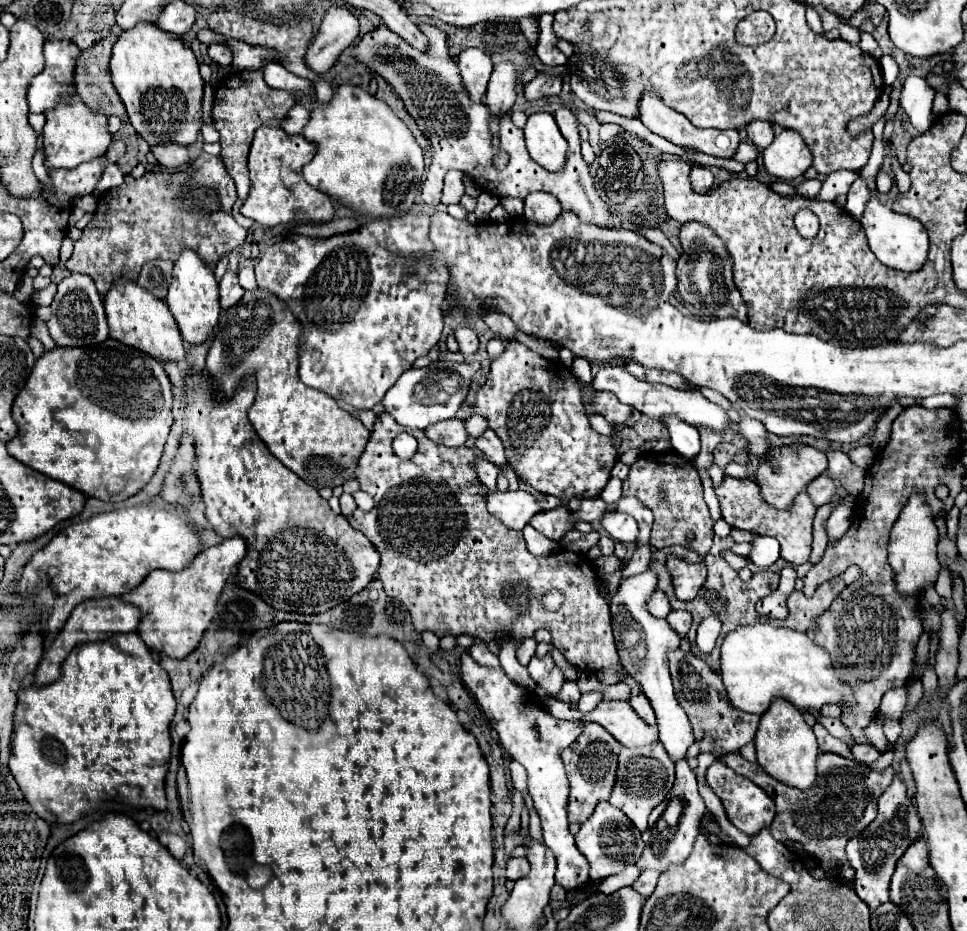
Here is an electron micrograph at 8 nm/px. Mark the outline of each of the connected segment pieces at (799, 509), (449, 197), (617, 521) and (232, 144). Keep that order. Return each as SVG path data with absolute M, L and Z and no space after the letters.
M724 476L724 482L720 488L716 488L718 500L720 500L720 508L722 508L722 518L732 526L732 528L742 528L742 530L750 530L756 532L760 536L774 536L780 542L780 556L788 562L788 564L804 564L810 558L810 546L812 546L812 520L816 514L816 504L812 502L812 498L802 492L796 498L796 504L788 510L778 510L774 506L770 506L768 502L764 502L764 498L760 496L760 486L756 482L752 482L750 478L738 480L732 476Z
M448 170L444 176L442 204L458 204L464 194L464 176L458 170Z
M608 512L608 516L602 518L604 530L618 542L630 544L638 540L638 524L632 516L624 516L618 512Z
M240 70L238 74L232 74L228 78L228 82L218 82L216 90L214 90L214 106L212 106L212 120L216 130L220 132L220 158L226 164L226 170L230 172L230 176L236 182L238 188L238 198L244 202L248 198L250 192L250 178L248 178L248 166L246 166L246 158L248 158L248 150L250 150L250 142L254 138L256 128L268 124L268 126L280 126L282 120L286 118L288 110L292 106L296 106L298 100L292 92L286 90L278 90L278 88L270 88L264 82L264 70Z

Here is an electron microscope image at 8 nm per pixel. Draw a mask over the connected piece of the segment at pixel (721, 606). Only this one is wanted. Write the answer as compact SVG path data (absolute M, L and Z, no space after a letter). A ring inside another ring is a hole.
M706 554L706 556L704 556L704 564L706 564L706 568L708 568L708 578L706 578L704 586L700 588L700 592L698 592L698 596L696 596L694 600L682 602L682 600L678 600L678 598L674 596L674 592L666 592L666 596L668 596L670 606L672 606L674 610L686 610L686 612L690 612L692 618L694 618L692 628L690 628L690 632L686 634L686 638L688 638L688 642L690 642L690 650L692 650L694 654L700 654L700 652L696 650L696 644L694 644L694 636L696 636L698 624L700 624L706 616L710 616L710 614L714 614L716 618L720 618L720 622L722 622L722 632L720 632L720 636L718 636L718 644L716 644L716 648L704 658L704 662L712 668L712 672L718 672L718 670L720 670L720 646L722 646L722 642L724 642L724 636L726 636L728 632L732 632L734 628L738 628L738 626L748 626L748 624L754 624L754 622L762 622L762 618L756 616L754 606L756 606L756 602L758 602L760 598L768 596L770 592L774 592L774 590L778 588L778 574L776 574L776 572L770 572L770 570L760 570L760 572L754 574L754 578L752 578L750 582L742 582L740 578L732 578L732 568L730 568L720 556Z

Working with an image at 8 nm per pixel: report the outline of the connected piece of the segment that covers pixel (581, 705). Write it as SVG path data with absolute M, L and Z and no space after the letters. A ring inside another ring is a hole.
M598 690L594 692L588 692L588 694L582 694L580 702L578 702L578 710L584 714L584 712L592 712L596 708L596 704L602 700L602 694Z

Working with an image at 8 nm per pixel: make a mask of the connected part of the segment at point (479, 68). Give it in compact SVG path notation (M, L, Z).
M468 48L458 56L458 66L460 66L460 76L464 80L464 86L468 88L472 100L482 102L494 66L490 54L486 54L480 48Z

